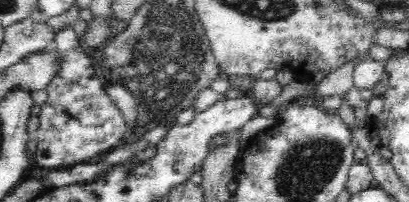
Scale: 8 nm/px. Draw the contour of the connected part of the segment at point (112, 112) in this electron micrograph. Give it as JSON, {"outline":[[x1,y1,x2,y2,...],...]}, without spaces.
{"outline":[[68,27,55,35,53,50,57,69,47,84,48,98,41,106,37,134,36,163,41,168,64,169,89,163,110,153,126,136,122,111,106,94,96,76,92,60,80,43,79,27]]}

